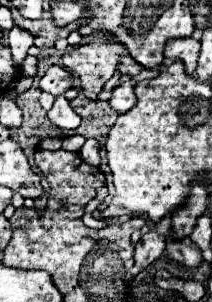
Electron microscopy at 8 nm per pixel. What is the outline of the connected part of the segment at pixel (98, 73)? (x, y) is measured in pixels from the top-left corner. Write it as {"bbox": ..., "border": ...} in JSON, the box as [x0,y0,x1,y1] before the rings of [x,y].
{"bbox":[62,36,126,100],"border":[[[108,36],[66,50],[62,54],[62,62],[74,76],[80,78],[80,88],[86,98],[96,100],[96,96],[102,92],[102,86],[112,78],[116,66],[126,54],[126,46]]]}

